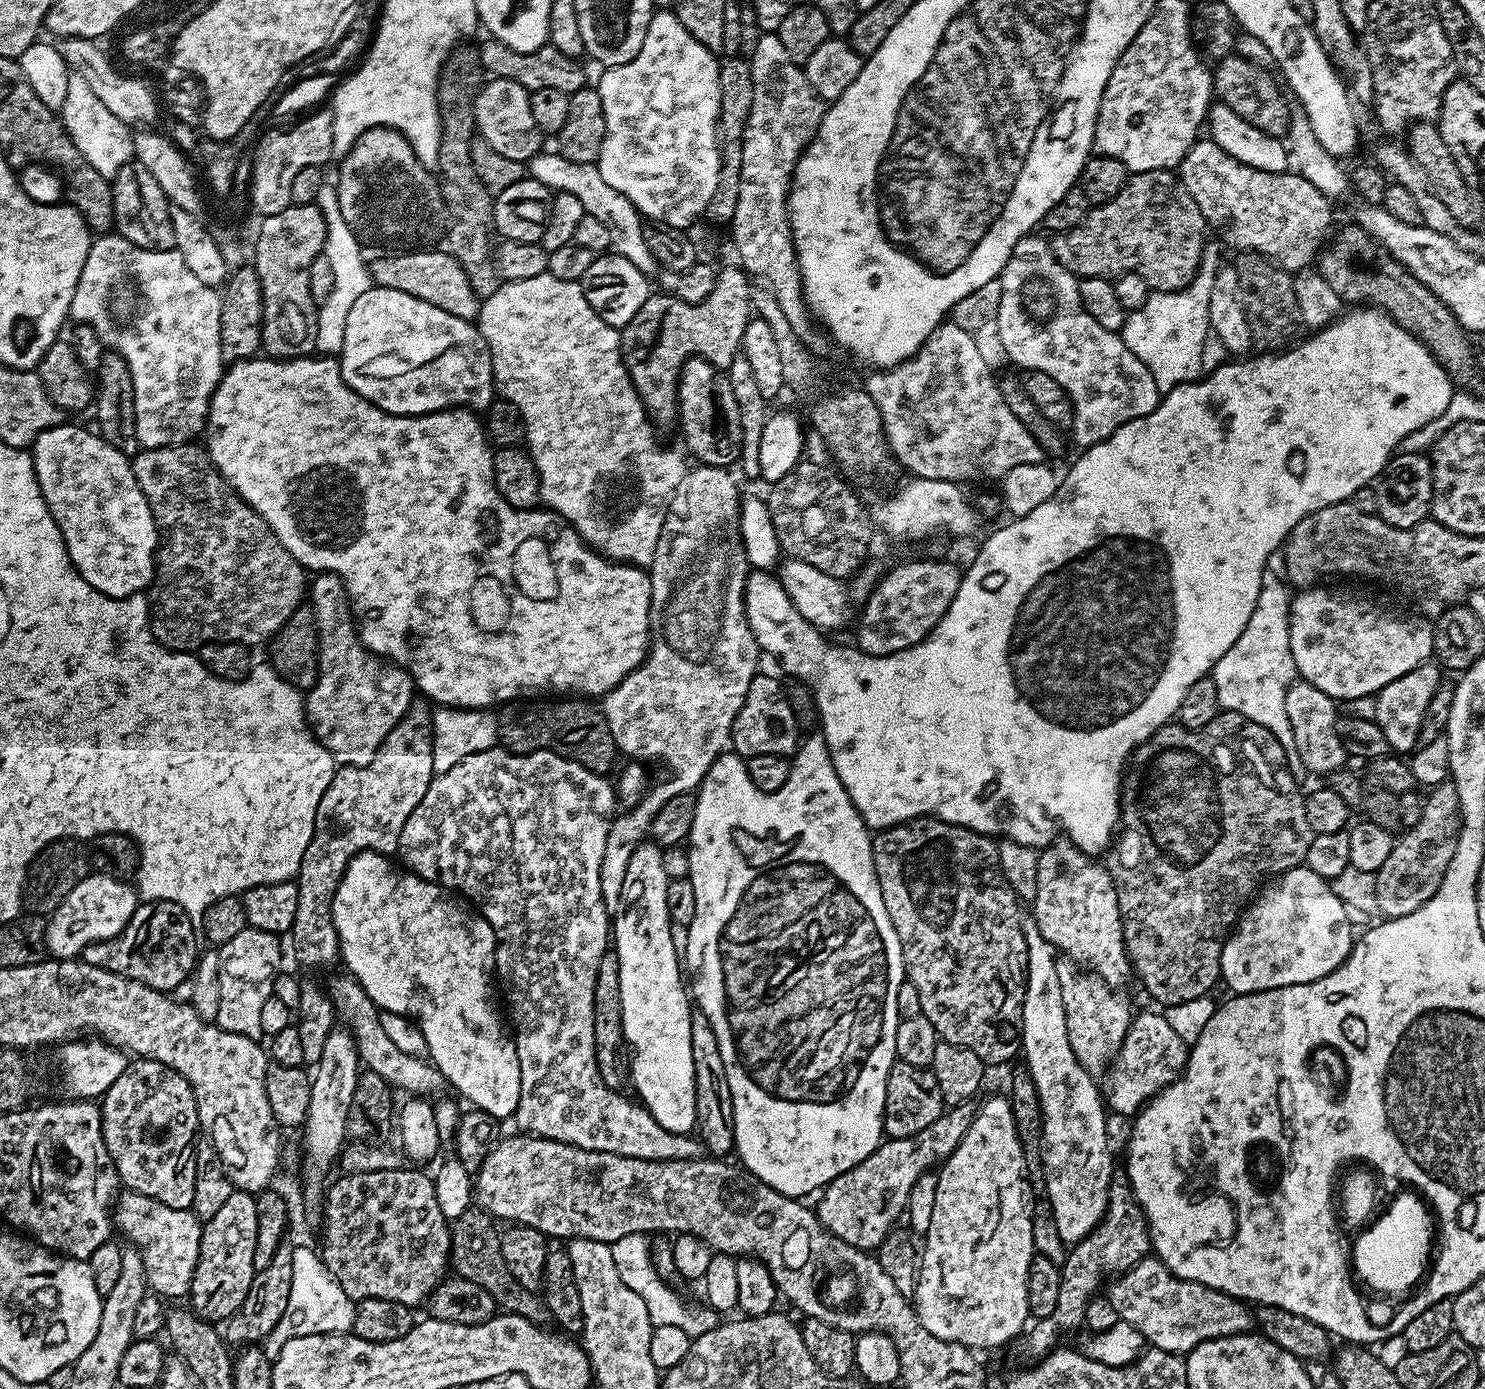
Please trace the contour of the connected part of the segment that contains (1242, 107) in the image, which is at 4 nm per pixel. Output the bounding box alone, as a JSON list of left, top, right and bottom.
[1214,55,1289,137]

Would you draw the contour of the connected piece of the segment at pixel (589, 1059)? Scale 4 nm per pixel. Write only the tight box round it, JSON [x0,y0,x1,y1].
[398,746,705,1160]

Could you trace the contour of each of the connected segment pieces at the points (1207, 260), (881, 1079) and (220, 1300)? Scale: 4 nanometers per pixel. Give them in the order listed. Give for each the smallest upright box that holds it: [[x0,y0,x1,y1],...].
[[1122,243,1222,394],[682,747,906,1198],[190,1190,257,1322]]

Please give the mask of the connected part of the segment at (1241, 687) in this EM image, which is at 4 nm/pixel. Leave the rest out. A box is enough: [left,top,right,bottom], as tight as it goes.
[1210,570,1306,778]

